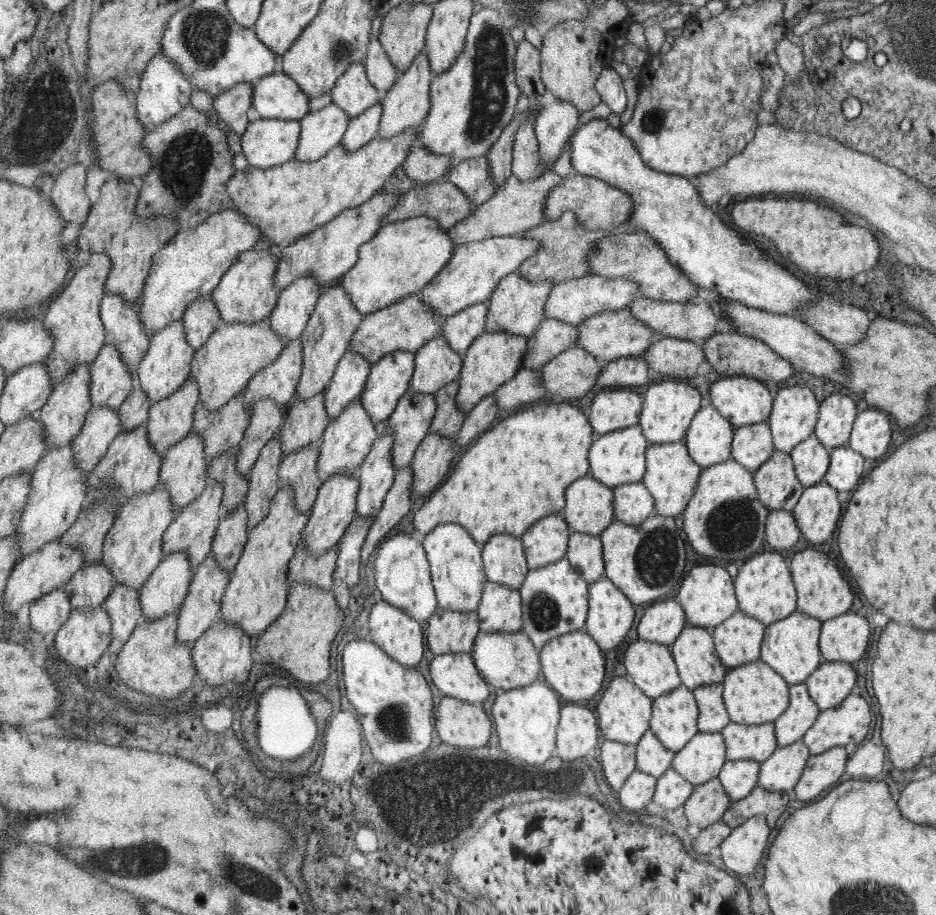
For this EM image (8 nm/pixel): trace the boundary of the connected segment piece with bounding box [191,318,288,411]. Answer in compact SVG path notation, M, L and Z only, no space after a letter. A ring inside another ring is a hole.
M266 318L255 323L228 323L222 324L216 332L209 337L209 340L198 349L194 357L191 377L196 379L201 389L200 402L211 411L217 411L230 402L238 393L242 392L249 381L265 366L272 365L288 342L283 341L279 334L273 329L271 320Z

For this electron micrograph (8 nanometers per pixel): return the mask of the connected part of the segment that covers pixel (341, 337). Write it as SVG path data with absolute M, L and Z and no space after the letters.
M328 286L322 293L321 300L317 302L317 309L310 317L306 330L302 333L301 343L304 350L304 372L297 386L297 394L290 405L298 401L309 400L318 393L324 392L322 388L328 386L330 378L333 378L336 364L349 351L349 342L357 332L364 315L354 306L349 294L342 286Z

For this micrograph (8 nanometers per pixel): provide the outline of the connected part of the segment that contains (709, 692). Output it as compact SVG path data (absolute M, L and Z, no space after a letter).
M723 683L702 685L696 687L693 693L697 695L698 706L701 707L701 717L698 726L703 733L720 733L732 720L729 712L724 710Z

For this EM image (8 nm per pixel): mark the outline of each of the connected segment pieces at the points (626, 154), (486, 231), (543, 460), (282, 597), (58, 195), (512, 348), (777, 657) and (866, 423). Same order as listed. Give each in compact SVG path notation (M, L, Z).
M591 119L580 125L573 137L569 138L569 144L573 173L602 179L626 191L626 194L634 199L633 214L628 222L640 232L652 237L669 255L670 262L679 267L699 289L712 290L721 298L736 300L749 307L792 317L797 316L796 310L807 308L814 298L820 298L820 292L816 288L806 286L800 278L790 274L768 254L760 252L748 238L742 238L740 232L730 230L722 220L718 220L716 213L712 212L712 207L704 206L704 198L694 187L694 180L677 174L669 175L650 167L641 158L633 139L628 138L621 129L609 125L606 119Z
M548 170L534 180L523 181L514 175L508 177L492 198L478 205L473 214L464 221L456 223L452 229L447 230L453 239L453 244L457 246L494 237L513 237L541 225L546 219L545 200L549 197L551 189L560 185L565 179L554 170Z
M569 403L530 407L514 413L492 426L454 466L445 485L436 490L415 512L414 528L418 535L426 535L436 526L454 522L466 526L473 538L483 545L490 537L511 534L521 537L542 517L562 513L565 507L566 488L588 475L588 448L592 443L592 428L586 414Z
M292 486L280 487L268 516L249 531L248 544L242 551L225 596L222 597L219 618L231 625L242 627L249 637L260 636L277 620L285 610L288 562L291 562L294 548L302 538L308 522L308 513L298 510Z
M81 164L70 165L58 175L52 190L46 189L49 199L68 224L83 226L93 204L85 191L87 171Z
M484 332L478 336L464 354L464 364L458 376L460 392L457 393L457 405L468 413L478 402L512 380L524 365L528 344L529 337L510 333Z
M800 612L769 624L769 628L766 629L765 641L762 642L761 660L781 674L787 683L791 685L804 683L824 661L819 649L821 624L820 619Z
M868 408L857 414L848 446L869 462L888 452L892 430L888 414L878 408Z

